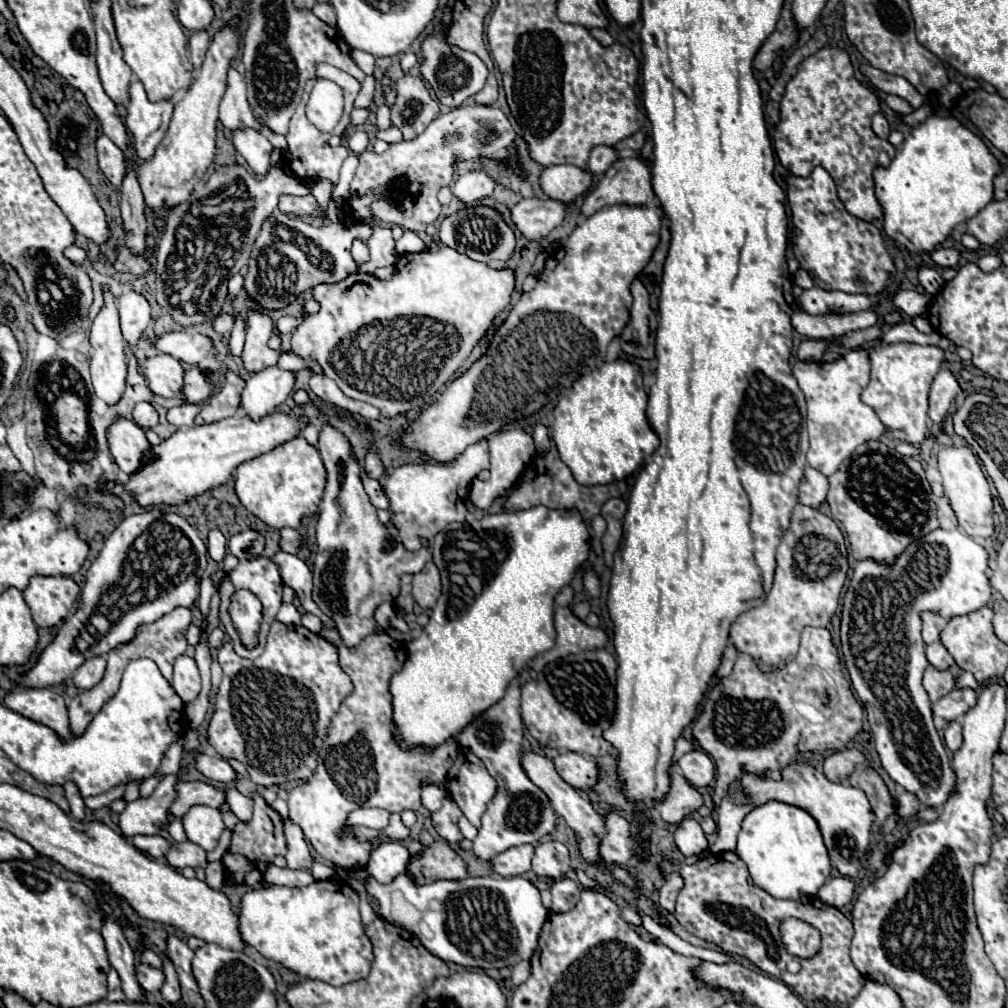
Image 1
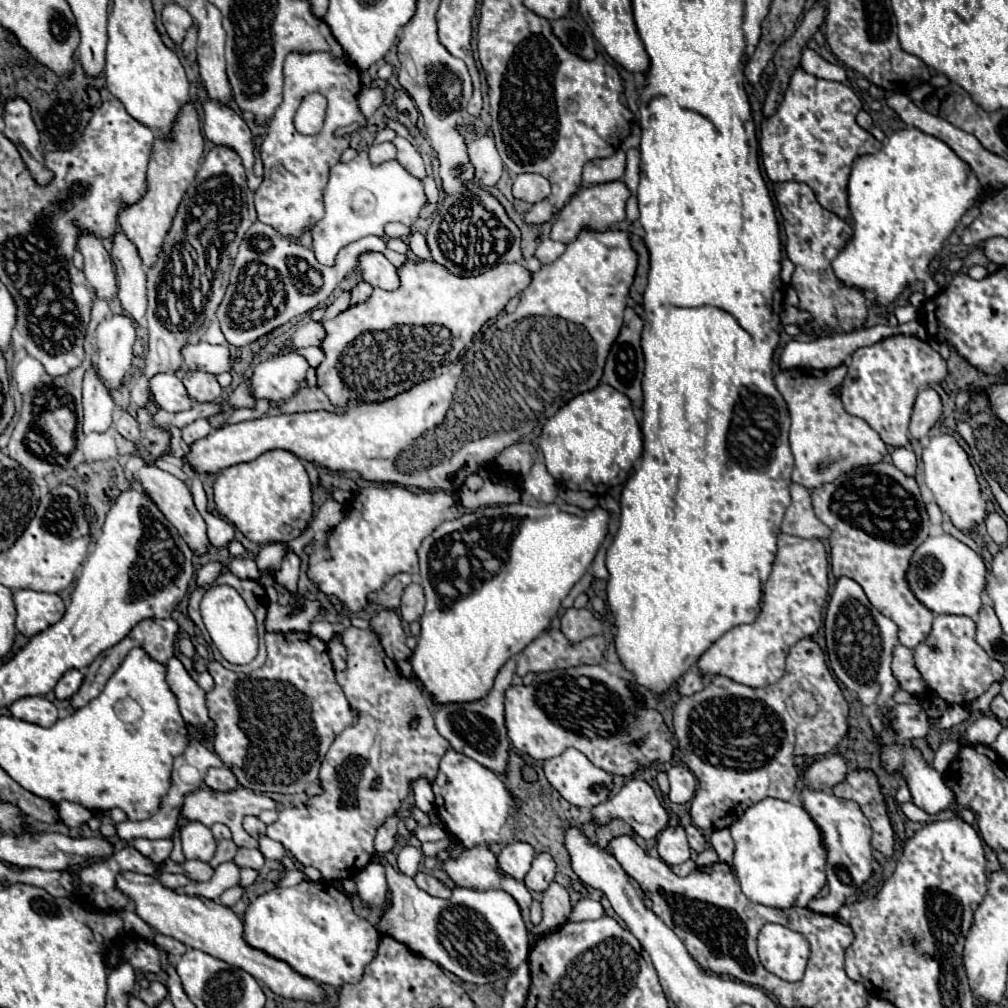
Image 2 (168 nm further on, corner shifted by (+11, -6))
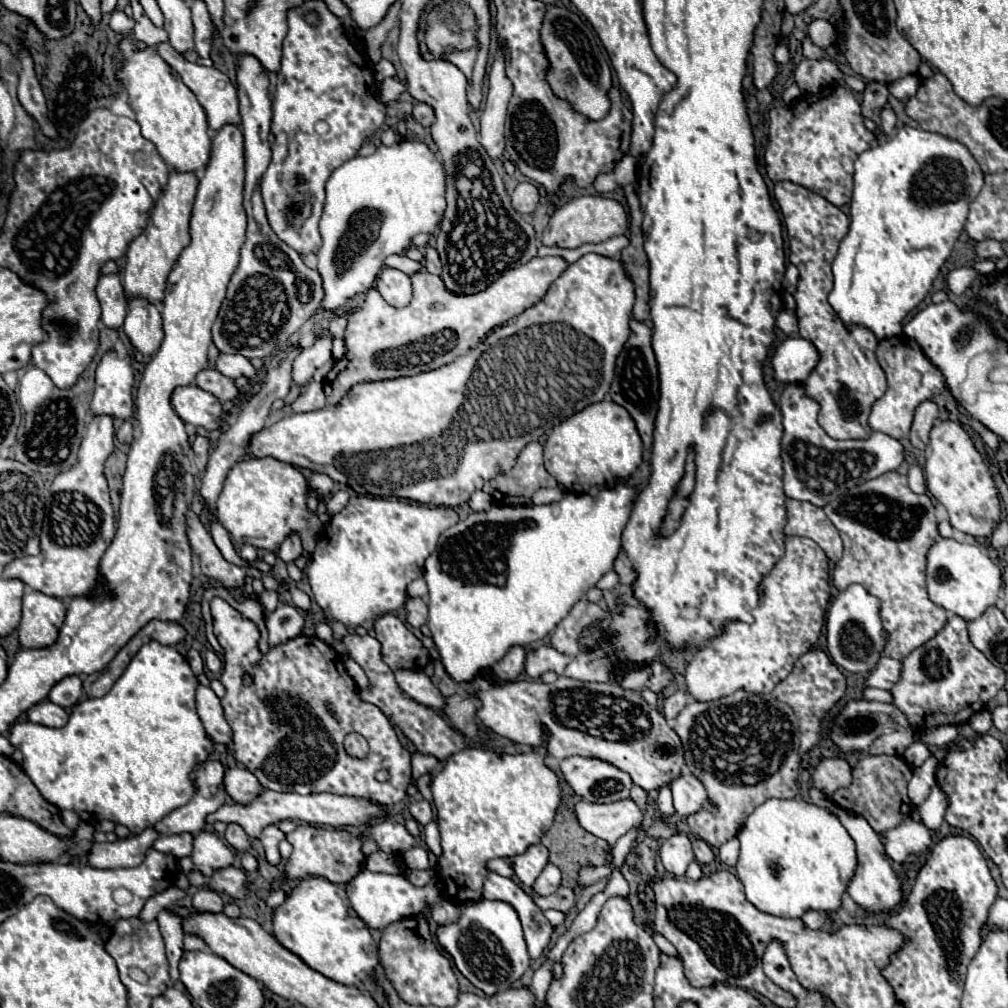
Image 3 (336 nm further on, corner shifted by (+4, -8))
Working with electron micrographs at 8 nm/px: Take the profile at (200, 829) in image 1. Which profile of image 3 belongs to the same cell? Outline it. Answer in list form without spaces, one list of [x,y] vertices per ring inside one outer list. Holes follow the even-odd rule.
[[[202,830],[194,836],[192,862],[202,874],[210,876],[214,870],[230,866],[232,860],[234,860],[232,850],[222,842],[218,834]]]

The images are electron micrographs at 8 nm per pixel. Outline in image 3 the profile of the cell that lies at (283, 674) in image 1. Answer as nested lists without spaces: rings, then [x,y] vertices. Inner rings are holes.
[[[296,636],[292,640],[288,640],[286,644],[278,644],[274,646],[266,656],[258,656],[258,664],[254,664],[254,668],[248,668],[248,670],[242,670],[240,664],[230,664],[230,662],[224,662],[224,670],[222,670],[222,678],[220,682],[224,684],[226,688],[226,696],[222,698],[222,708],[224,708],[224,716],[234,732],[232,736],[232,752],[234,752],[234,758],[238,762],[242,762],[260,782],[264,788],[268,790],[274,790],[274,792],[300,792],[300,794],[310,794],[310,792],[330,792],[330,794],[338,794],[338,796],[354,796],[354,798],[368,798],[368,800],[374,800],[374,802],[380,802],[380,804],[396,804],[400,800],[406,798],[406,786],[408,786],[408,780],[410,780],[410,754],[402,748],[402,744],[398,742],[398,736],[394,734],[394,728],[392,724],[388,722],[388,718],[380,712],[380,708],[376,708],[374,704],[368,704],[368,702],[362,702],[358,696],[356,696],[356,684],[354,680],[348,676],[344,664],[342,664],[342,658],[338,656],[338,652],[328,646],[324,640],[318,640],[316,636]],[[244,676],[252,676],[252,684],[242,684]],[[350,732],[358,732],[358,734],[364,734],[364,738],[368,740],[370,744],[370,754],[366,760],[352,760],[350,756],[346,756],[344,752],[344,746],[342,746],[342,740],[346,734]],[[378,770],[388,770],[388,782],[378,782],[374,776]]]

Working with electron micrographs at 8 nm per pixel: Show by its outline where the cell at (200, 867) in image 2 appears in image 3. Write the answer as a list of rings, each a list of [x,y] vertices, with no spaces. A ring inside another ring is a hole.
[[[226,866],[226,868],[220,868],[218,872],[214,872],[212,876],[204,876],[202,872],[198,870],[192,870],[188,876],[192,886],[196,888],[202,888],[202,886],[208,886],[210,890],[222,894],[230,894],[232,898],[244,898],[246,896],[246,876],[242,870],[234,868],[234,866]]]

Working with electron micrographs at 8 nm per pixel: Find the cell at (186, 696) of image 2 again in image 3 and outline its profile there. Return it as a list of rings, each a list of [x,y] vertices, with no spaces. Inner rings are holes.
[[[198,684],[198,688],[196,688],[196,710],[198,710],[198,716],[204,724],[206,736],[214,744],[228,744],[232,740],[232,730],[224,718],[220,700],[208,686]]]

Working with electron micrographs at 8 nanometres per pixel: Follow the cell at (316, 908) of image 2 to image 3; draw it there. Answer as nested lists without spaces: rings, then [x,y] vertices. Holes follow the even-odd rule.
[[[310,876],[304,878],[274,910],[272,934],[312,970],[334,982],[360,986],[366,978],[370,978],[374,966],[380,962],[380,954],[366,924],[358,916],[350,914],[350,910],[350,902],[346,900],[346,890],[342,886],[332,884],[326,878]]]

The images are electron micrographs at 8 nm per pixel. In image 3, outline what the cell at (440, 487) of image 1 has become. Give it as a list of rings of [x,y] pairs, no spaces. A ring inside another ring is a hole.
[[[352,496],[350,502],[348,502],[348,506],[346,506],[340,514],[332,516],[332,520],[324,526],[324,530],[322,530],[322,534],[320,534],[320,538],[318,538],[316,550],[314,550],[314,554],[312,554],[312,560],[310,560],[310,564],[306,566],[306,576],[308,576],[308,580],[310,580],[310,588],[312,588],[314,600],[318,602],[318,606],[320,606],[326,614],[330,614],[330,616],[334,616],[336,620],[340,620],[344,626],[350,626],[350,628],[362,626],[362,628],[370,630],[372,624],[374,624],[374,620],[376,620],[378,616],[382,616],[382,614],[386,614],[386,612],[392,612],[392,610],[396,610],[396,608],[400,608],[400,606],[404,604],[404,600],[406,600],[406,586],[408,586],[412,580],[416,580],[416,578],[422,576],[424,560],[434,552],[440,534],[442,534],[446,528],[454,526],[456,522],[458,522],[458,512],[456,512],[454,508],[450,508],[450,506],[426,506],[426,504],[408,502],[408,500],[402,500],[402,498]]]

